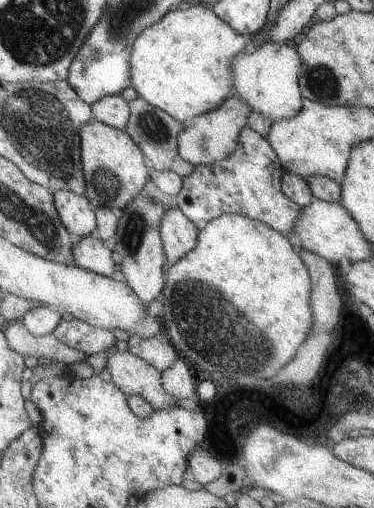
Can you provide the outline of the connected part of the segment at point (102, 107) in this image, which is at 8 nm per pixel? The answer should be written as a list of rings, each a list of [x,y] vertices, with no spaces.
[[[121,95],[103,97],[99,103],[93,105],[93,111],[95,111],[95,121],[101,121],[101,123],[121,129],[121,131],[127,131],[131,115],[133,115],[129,101]]]

